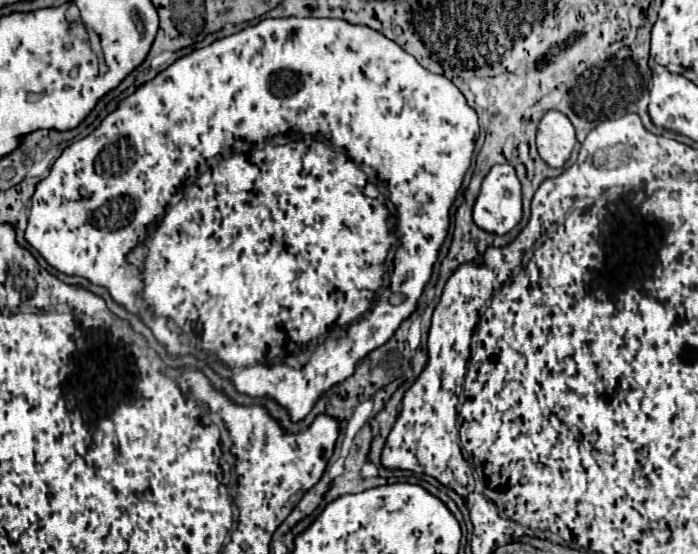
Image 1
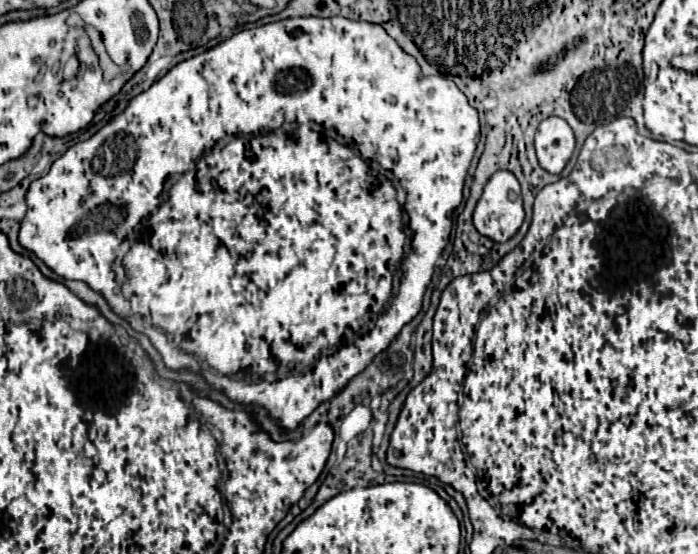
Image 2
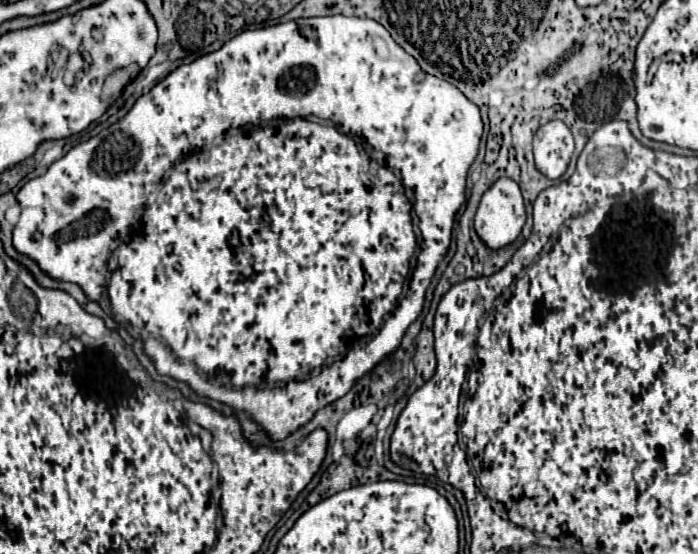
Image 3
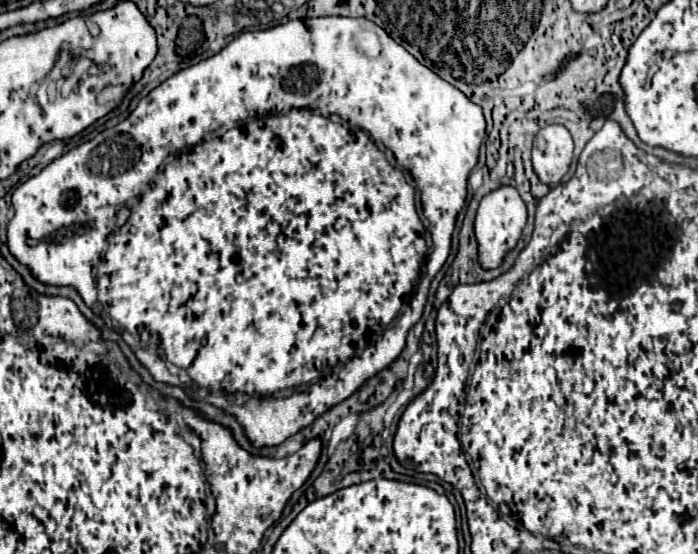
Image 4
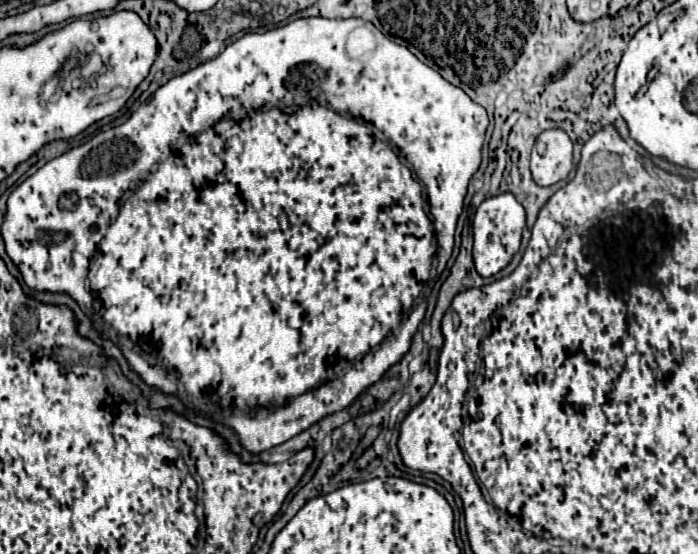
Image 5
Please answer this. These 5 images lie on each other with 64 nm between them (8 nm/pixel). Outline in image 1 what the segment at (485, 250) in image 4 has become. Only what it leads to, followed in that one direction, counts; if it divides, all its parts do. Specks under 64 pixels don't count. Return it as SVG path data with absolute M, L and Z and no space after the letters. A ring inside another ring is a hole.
M498 164L494 166L488 176L482 182L480 196L474 204L474 222L484 232L492 232L498 236L508 234L516 224L522 220L522 194L520 194L520 182L516 178L516 172L510 164Z

